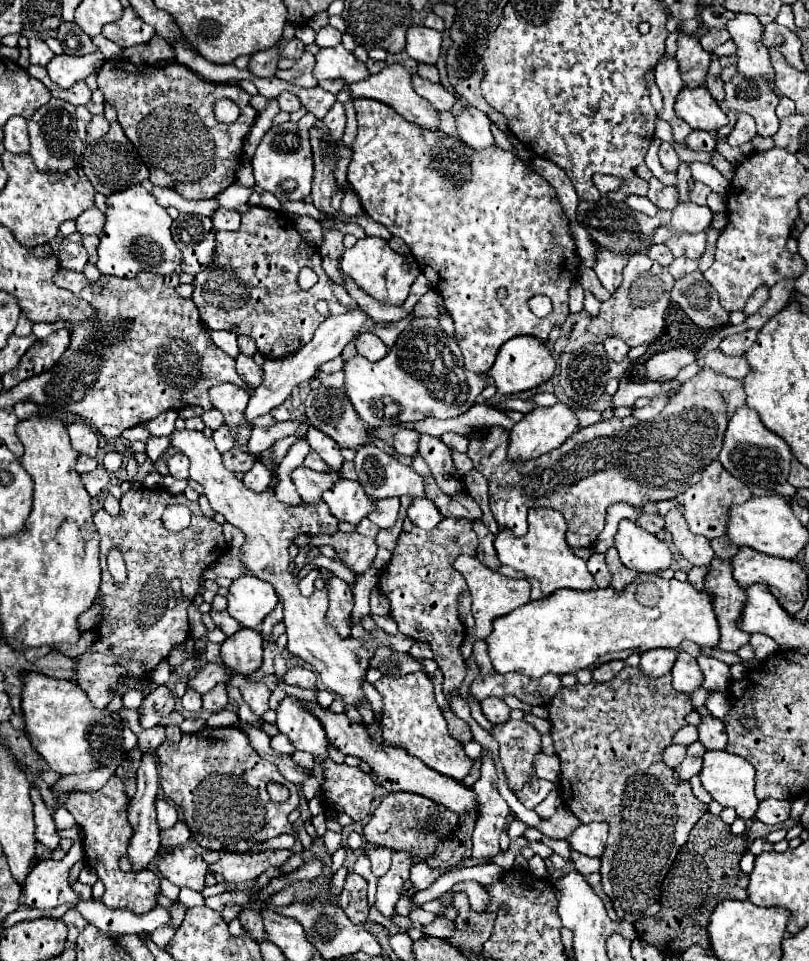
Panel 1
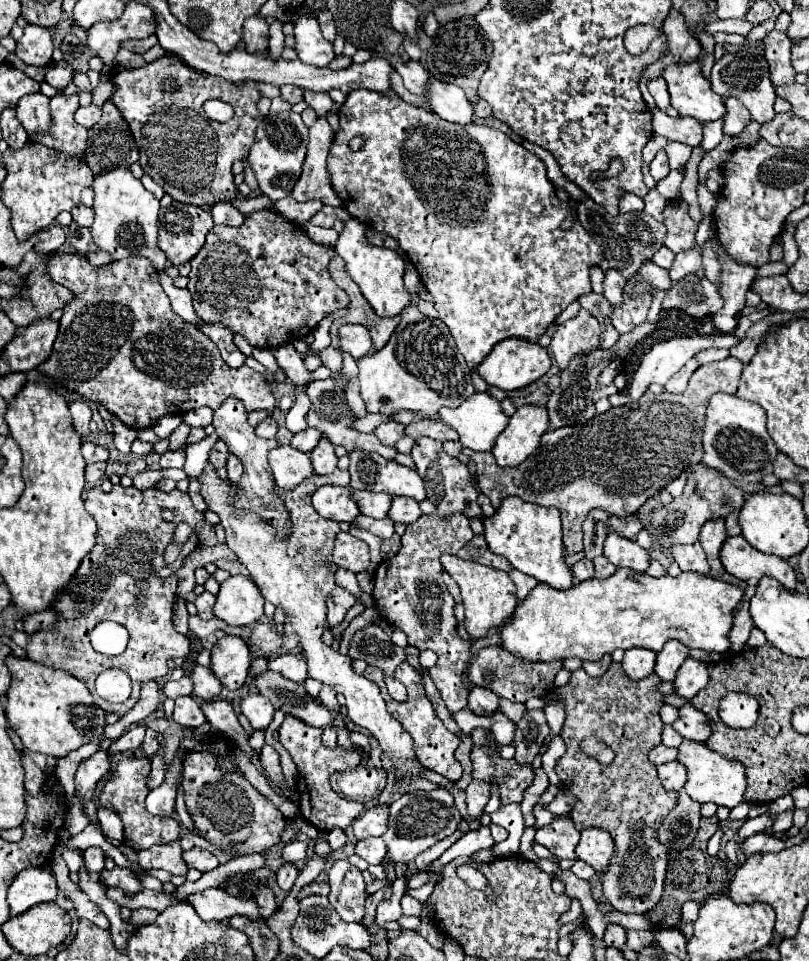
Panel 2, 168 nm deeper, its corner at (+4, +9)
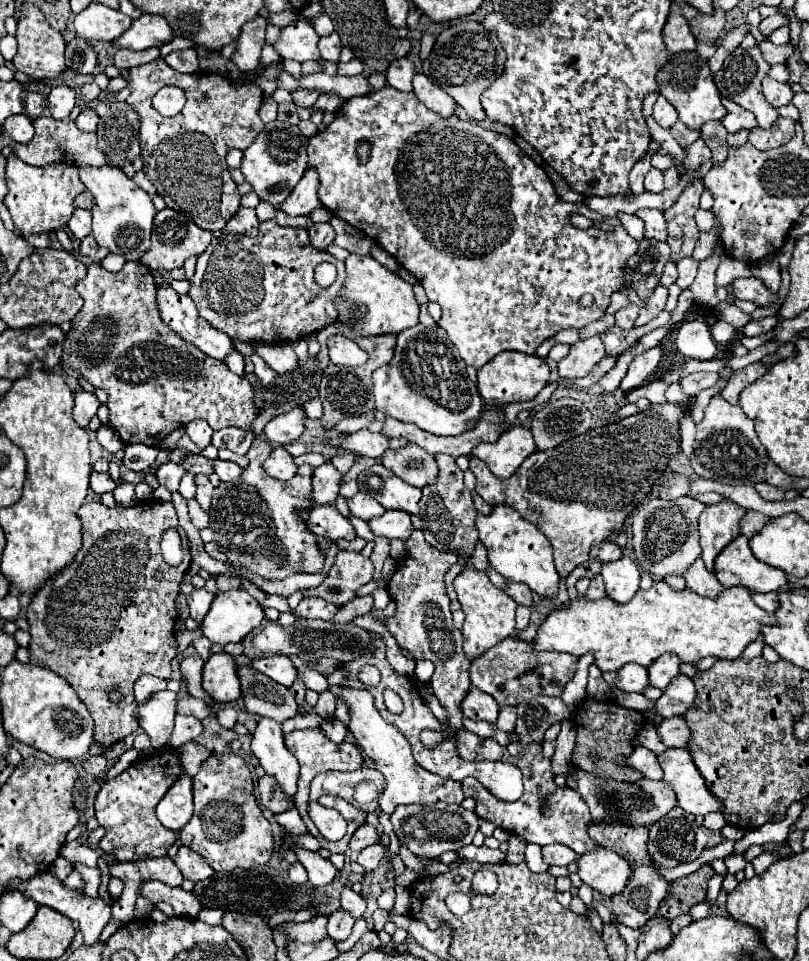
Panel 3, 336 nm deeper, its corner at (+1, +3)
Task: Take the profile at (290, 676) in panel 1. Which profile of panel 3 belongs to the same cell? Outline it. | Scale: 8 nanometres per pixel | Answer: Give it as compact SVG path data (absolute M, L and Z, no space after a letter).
M270 655L270 657L252 659L250 665L284 687L290 687L296 681L296 667L286 655Z

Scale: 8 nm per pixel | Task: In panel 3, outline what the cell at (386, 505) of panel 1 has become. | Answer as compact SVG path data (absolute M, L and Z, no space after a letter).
M358 491L350 499L346 499L346 503L350 507L350 513L358 519L364 519L364 521L368 521L372 517L380 517L386 513L386 509L376 499L372 499L370 495L366 495L362 491Z

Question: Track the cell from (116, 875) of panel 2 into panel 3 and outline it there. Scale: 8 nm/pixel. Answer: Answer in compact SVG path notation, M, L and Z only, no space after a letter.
M38 873L38 875L34 875L34 877L26 879L26 881L24 881L24 879L14 879L14 883L10 883L10 891L20 891L20 893L24 893L26 897L30 897L32 901L36 901L38 905L46 905L46 907L50 907L50 909L54 909L54 911L66 915L66 917L72 919L74 923L78 923L78 925L80 925L80 931L82 931L82 935L84 935L84 945L96 943L96 939L98 939L98 935L102 933L104 925L106 925L106 923L110 921L110 917L112 917L112 913L110 913L112 905L104 903L102 897L88 897L88 895L84 895L84 893L80 893L80 891L66 889L64 883L60 883L52 873Z

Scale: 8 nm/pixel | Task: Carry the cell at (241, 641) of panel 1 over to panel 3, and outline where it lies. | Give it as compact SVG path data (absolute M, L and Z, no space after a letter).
M228 653L210 655L202 671L202 687L216 703L230 703L240 697L240 681Z

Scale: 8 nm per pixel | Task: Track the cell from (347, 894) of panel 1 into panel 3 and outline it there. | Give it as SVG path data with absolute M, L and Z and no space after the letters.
M338 909L328 917L328 935L334 941L344 941L344 939L348 939L352 925L354 925L354 919L348 913Z

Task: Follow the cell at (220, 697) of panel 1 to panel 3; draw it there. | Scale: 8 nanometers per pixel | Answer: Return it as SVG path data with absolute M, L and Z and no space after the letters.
M190 655L180 661L180 673L188 683L188 693L212 705L212 701L208 701L206 691L202 689L202 667L204 667L204 659L200 655Z

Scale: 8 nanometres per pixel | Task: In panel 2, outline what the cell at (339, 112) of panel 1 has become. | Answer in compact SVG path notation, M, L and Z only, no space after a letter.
M319 117L313 127L309 127L309 143L307 157L303 163L303 173L293 189L293 197L297 201L321 199L325 205L343 205L339 201L335 189L331 189L331 181L327 177L327 157L333 141L333 131L327 117Z

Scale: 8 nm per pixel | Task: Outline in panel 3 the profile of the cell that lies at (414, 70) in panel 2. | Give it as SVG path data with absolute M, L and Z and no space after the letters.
M398 59L392 61L386 71L386 83L398 91L412 91L412 77L414 77L414 65L410 59Z

